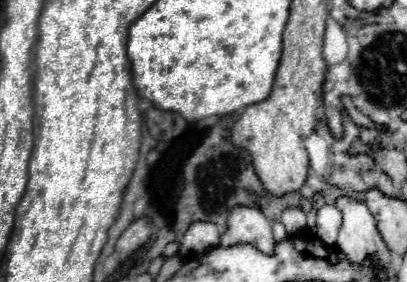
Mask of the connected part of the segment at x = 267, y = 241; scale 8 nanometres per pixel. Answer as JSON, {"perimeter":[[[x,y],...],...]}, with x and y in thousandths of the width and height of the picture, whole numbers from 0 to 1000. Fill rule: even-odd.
{"perimeter":[[[580,734],[560,770],[560,819],[541,848],[541,876],[609,862],[649,904],[673,904],[678,855],[668,840],[668,791],[629,734]]]}

